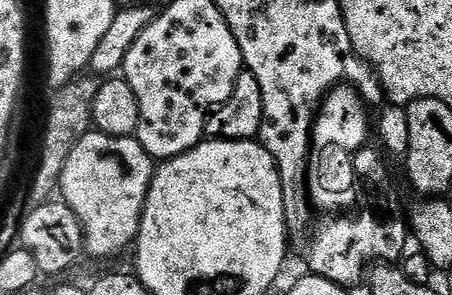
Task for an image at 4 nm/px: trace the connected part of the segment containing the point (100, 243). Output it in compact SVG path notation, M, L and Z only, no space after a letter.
M90 130L71 150L59 187L60 199L79 218L81 232L85 235L84 251L99 259L115 256L125 247L132 245L137 238L141 225L141 215L145 209L145 199L153 181L155 161L143 150L143 146L133 136L108 136L96 130Z

